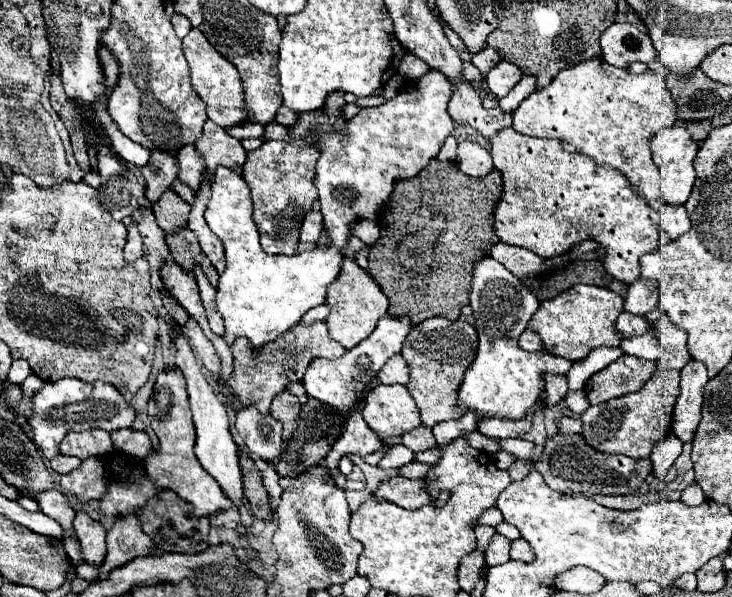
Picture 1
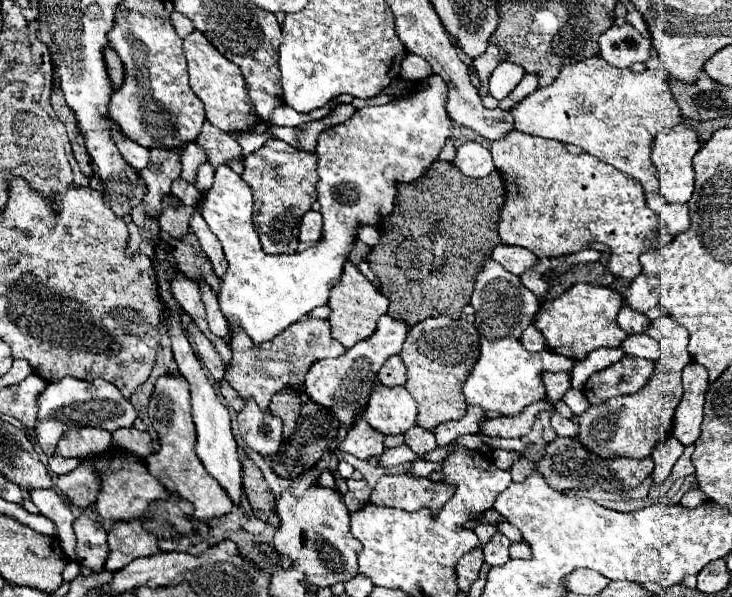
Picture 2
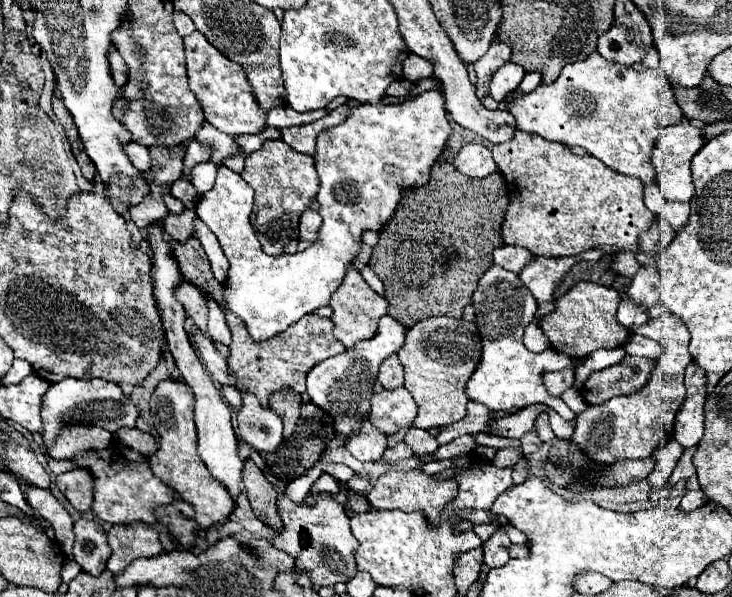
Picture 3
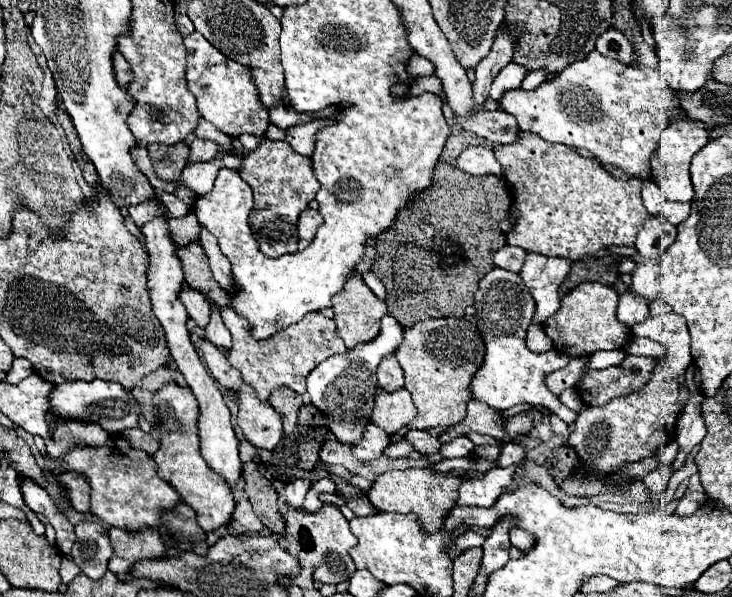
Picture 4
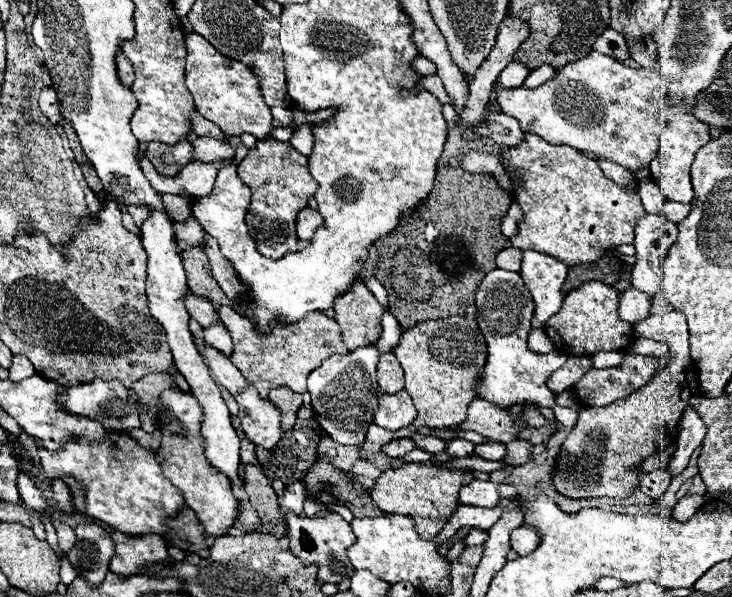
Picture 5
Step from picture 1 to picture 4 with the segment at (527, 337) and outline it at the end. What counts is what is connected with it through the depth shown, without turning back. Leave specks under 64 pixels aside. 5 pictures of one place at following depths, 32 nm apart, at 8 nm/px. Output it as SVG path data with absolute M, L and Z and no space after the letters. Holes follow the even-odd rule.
M530 324L528 332L526 332L526 346L532 352L548 352L548 350L552 350L552 340L544 334L544 330L540 326Z

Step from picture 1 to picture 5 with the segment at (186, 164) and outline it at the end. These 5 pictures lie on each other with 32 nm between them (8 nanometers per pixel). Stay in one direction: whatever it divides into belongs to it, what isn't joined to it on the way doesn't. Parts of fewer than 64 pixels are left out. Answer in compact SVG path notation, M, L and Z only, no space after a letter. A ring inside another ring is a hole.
M208 136L194 138L192 146L194 146L194 160L200 160L200 162L216 162L216 160L234 156L234 148L228 142L214 140Z

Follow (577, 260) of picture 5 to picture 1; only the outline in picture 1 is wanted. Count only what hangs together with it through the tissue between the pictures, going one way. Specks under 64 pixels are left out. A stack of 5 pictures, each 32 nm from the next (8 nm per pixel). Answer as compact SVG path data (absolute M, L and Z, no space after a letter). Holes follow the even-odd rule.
M512 126L492 136L494 168L502 174L502 198L494 210L494 230L500 242L532 250L542 258L554 258L568 252L580 240L594 240L605 250L606 272L624 282L634 284L640 276L638 258L658 248L658 212L632 190L630 182L610 166L596 166L588 156L566 152L556 140L540 140L518 134Z

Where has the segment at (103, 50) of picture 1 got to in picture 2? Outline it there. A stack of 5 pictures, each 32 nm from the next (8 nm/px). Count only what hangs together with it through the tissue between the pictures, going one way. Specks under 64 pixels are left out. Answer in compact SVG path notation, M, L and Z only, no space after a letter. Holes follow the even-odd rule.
M106 48L104 50L104 62L108 64L108 78L110 78L110 84L114 86L114 88L118 88L120 84L122 84L122 62L120 62L120 58L116 56L116 52L110 48Z

